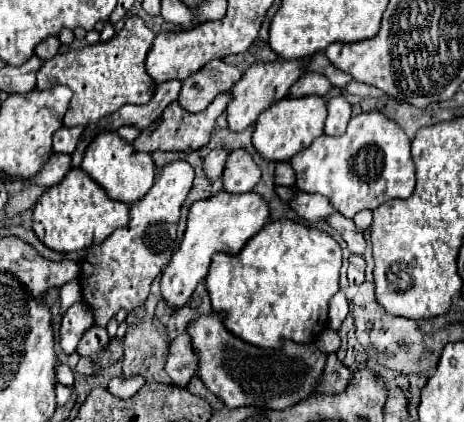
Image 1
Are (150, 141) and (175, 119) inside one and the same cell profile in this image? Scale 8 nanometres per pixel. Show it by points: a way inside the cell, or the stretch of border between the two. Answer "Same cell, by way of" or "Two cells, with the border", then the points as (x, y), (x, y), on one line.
Same cell, by way of (161, 130)

